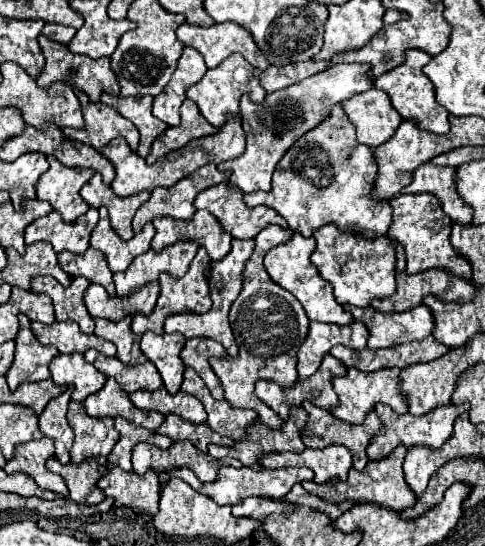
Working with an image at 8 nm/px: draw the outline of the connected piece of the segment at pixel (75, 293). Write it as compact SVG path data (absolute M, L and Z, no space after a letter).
M37 277L37 279L33 279L31 291L33 293L45 293L51 297L57 321L69 321L71 319L71 321L79 323L81 331L85 331L87 335L93 335L95 321L85 307L85 291L89 285L91 283L87 279L77 277L65 289L53 277Z

